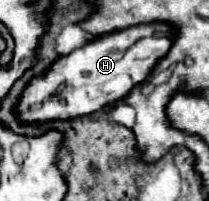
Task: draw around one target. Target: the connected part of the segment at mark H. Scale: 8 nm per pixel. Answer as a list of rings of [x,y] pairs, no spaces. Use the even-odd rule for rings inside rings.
[[[165,23],[137,25],[89,41],[87,45],[59,57],[53,65],[33,77],[17,101],[17,117],[25,125],[47,121],[69,121],[91,115],[119,99],[135,85],[143,83],[151,67],[169,51],[173,29]]]

